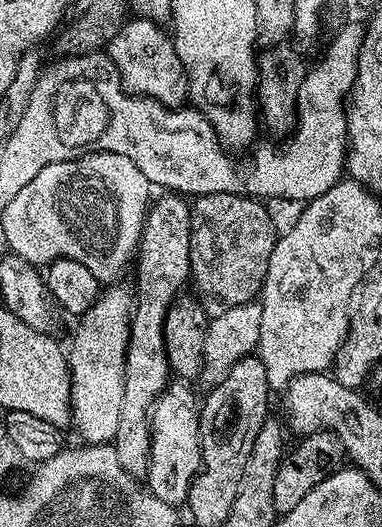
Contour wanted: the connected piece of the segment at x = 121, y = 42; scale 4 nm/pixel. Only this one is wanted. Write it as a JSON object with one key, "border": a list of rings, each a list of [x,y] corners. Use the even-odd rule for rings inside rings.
{"border":[[[131,17],[122,25],[120,32],[112,36],[104,53],[110,57],[112,64],[116,64],[123,90],[141,98],[151,98],[165,106],[182,108],[187,105],[190,92],[184,64],[180,64],[180,56],[176,56],[173,37],[162,29],[150,18]]]}

